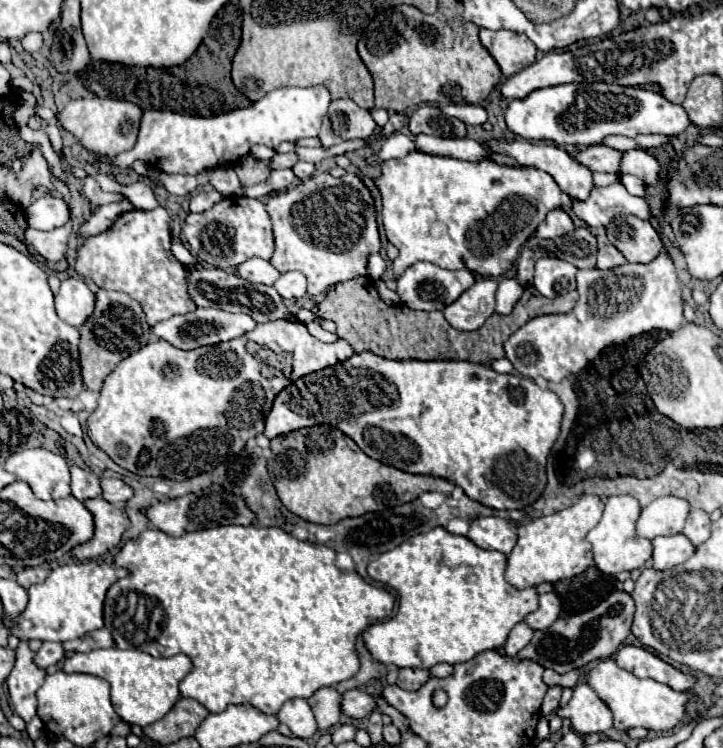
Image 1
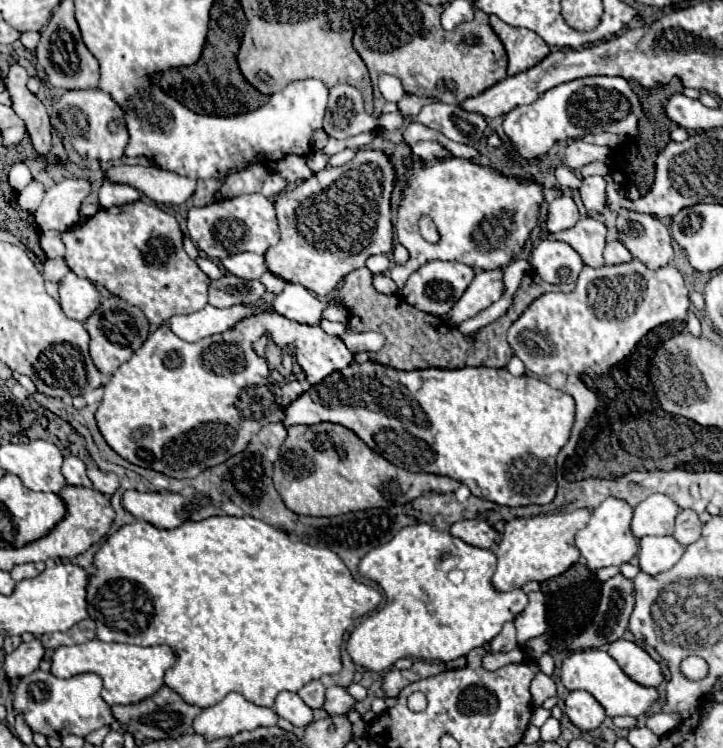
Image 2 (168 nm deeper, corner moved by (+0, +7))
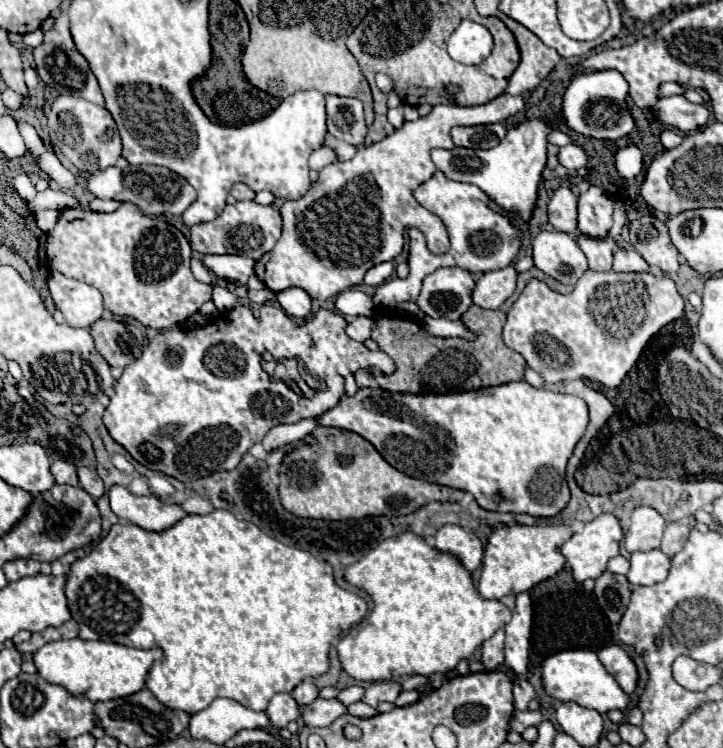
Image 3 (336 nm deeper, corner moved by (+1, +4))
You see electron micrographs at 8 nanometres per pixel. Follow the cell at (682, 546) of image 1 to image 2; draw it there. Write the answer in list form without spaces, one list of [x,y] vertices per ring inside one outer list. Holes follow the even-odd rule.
[[[645,536],[639,540],[639,568],[649,576],[671,570],[683,556],[685,546],[673,536]]]

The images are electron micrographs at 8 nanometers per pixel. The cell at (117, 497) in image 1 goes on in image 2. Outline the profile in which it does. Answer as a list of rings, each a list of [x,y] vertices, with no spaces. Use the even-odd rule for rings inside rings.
[[[89,464],[87,466],[87,476],[89,480],[93,482],[93,488],[101,494],[107,494],[111,496],[117,488],[119,488],[119,478],[115,474],[109,474],[109,472],[101,472],[95,464]]]

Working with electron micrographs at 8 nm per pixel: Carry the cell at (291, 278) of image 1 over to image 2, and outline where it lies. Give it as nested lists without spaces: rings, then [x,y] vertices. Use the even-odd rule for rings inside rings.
[[[265,272],[259,280],[261,280],[261,284],[265,286],[265,290],[271,292],[271,294],[279,294],[279,292],[285,288],[285,284],[287,284],[283,278],[279,278],[279,276],[271,274],[271,272]]]

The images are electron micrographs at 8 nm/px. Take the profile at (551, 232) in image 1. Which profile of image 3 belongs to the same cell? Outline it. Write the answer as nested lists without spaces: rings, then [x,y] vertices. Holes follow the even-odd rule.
[[[560,187],[548,203],[548,219],[556,231],[576,235],[576,197],[570,189]]]

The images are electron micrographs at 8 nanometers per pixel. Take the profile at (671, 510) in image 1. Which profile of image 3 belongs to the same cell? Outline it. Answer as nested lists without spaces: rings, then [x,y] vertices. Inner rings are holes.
[[[638,507],[632,513],[630,529],[626,531],[624,545],[630,553],[634,551],[648,551],[660,547],[664,535],[666,521],[664,517],[652,507]]]

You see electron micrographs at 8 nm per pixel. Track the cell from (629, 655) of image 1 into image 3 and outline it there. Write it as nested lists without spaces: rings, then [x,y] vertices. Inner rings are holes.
[[[606,645],[598,651],[602,665],[616,677],[620,687],[626,693],[634,693],[638,687],[638,669],[636,663],[628,657],[628,653],[620,645]]]

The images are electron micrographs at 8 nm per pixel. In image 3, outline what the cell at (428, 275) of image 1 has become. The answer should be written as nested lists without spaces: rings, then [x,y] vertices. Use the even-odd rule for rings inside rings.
[[[440,267],[424,277],[416,305],[428,317],[456,321],[472,305],[472,289],[474,279],[466,269]]]

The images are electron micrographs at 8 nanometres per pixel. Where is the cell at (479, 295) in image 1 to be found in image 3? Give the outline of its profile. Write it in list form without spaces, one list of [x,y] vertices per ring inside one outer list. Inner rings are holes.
[[[514,267],[484,273],[472,291],[472,303],[482,309],[498,309],[516,287]]]

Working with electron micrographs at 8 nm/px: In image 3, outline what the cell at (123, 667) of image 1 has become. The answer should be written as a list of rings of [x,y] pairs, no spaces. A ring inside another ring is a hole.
[[[80,637],[70,641],[54,641],[40,647],[34,653],[34,663],[38,673],[56,685],[64,685],[70,693],[88,697],[90,701],[110,701],[116,697],[128,697],[146,687],[146,677],[154,661],[162,657],[158,647],[154,649],[134,649],[120,643],[106,641],[84,641]]]

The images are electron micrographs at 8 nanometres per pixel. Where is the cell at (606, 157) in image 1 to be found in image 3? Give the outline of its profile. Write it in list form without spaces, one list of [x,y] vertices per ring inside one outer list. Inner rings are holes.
[[[566,145],[566,147],[562,147],[560,149],[560,153],[558,153],[558,161],[566,167],[566,169],[570,169],[570,171],[578,171],[580,167],[584,167],[586,163],[588,163],[588,155],[586,155],[586,151],[580,147],[580,145]]]

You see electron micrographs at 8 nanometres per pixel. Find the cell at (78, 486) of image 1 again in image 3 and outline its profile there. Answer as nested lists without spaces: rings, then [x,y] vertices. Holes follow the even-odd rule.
[[[60,459],[60,461],[52,463],[50,471],[52,471],[56,483],[66,483],[66,485],[74,485],[74,487],[78,485],[78,473],[76,473],[76,467],[72,463]]]

